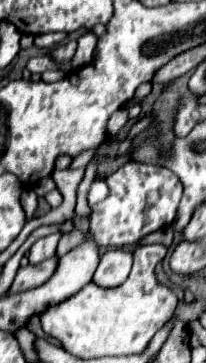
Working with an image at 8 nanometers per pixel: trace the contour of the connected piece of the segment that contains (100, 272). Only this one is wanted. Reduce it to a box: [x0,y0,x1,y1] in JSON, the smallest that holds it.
[94,249,132,287]

